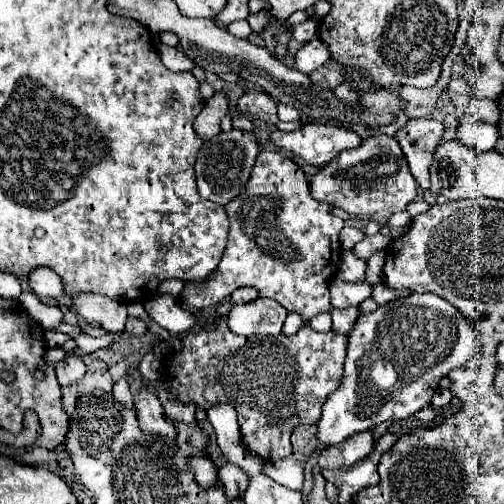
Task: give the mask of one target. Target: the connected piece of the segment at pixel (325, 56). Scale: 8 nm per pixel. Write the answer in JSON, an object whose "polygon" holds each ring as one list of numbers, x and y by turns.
{"polygon":[[316,37,310,43,306,43,302,49,298,49,298,53,294,55,294,69,310,75,314,69,324,65,328,59,330,59,328,47]]}

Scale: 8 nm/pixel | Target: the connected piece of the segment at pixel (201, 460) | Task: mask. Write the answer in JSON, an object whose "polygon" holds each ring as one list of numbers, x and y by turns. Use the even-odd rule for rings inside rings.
{"polygon":[[196,457,194,461,192,461,192,465,194,465,194,471,196,471,196,477,198,477,198,481,202,483,202,485,208,485,208,487,212,487,212,483,214,483,214,473,216,473,216,469,214,469,214,465,206,459,206,457]]}

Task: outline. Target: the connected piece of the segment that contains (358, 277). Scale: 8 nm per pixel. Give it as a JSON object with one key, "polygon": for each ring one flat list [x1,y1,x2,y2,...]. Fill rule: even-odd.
{"polygon":[[344,251,336,277,340,281,348,281,348,283,366,283,366,269,368,267,366,267,364,259,354,257,352,251]]}

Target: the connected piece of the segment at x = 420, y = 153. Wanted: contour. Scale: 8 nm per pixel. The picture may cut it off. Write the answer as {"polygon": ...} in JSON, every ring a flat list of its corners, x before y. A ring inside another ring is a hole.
{"polygon":[[422,117,422,119,412,119,406,123,406,127,398,129,394,139,400,143,408,165,410,173,416,179,416,185,422,191,430,189,430,175,428,169,434,159,436,145,442,137,442,123,432,119,432,117]]}

